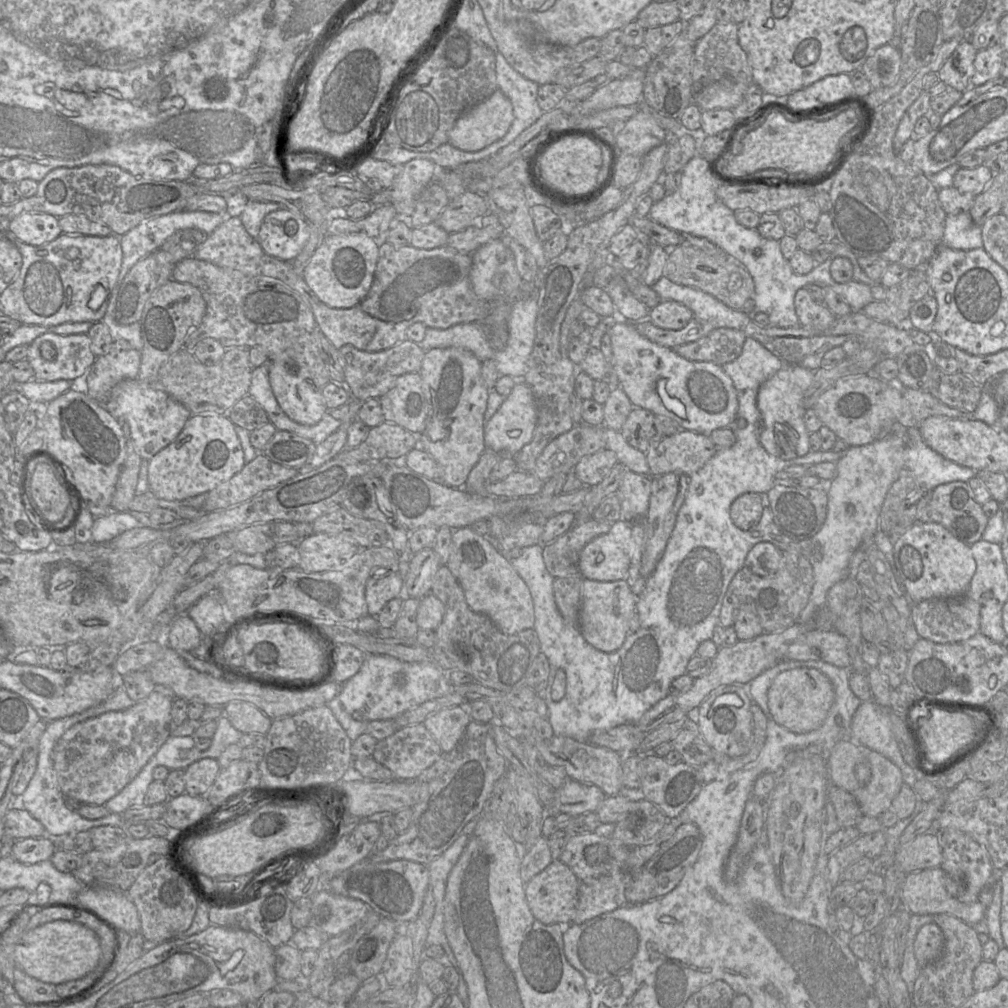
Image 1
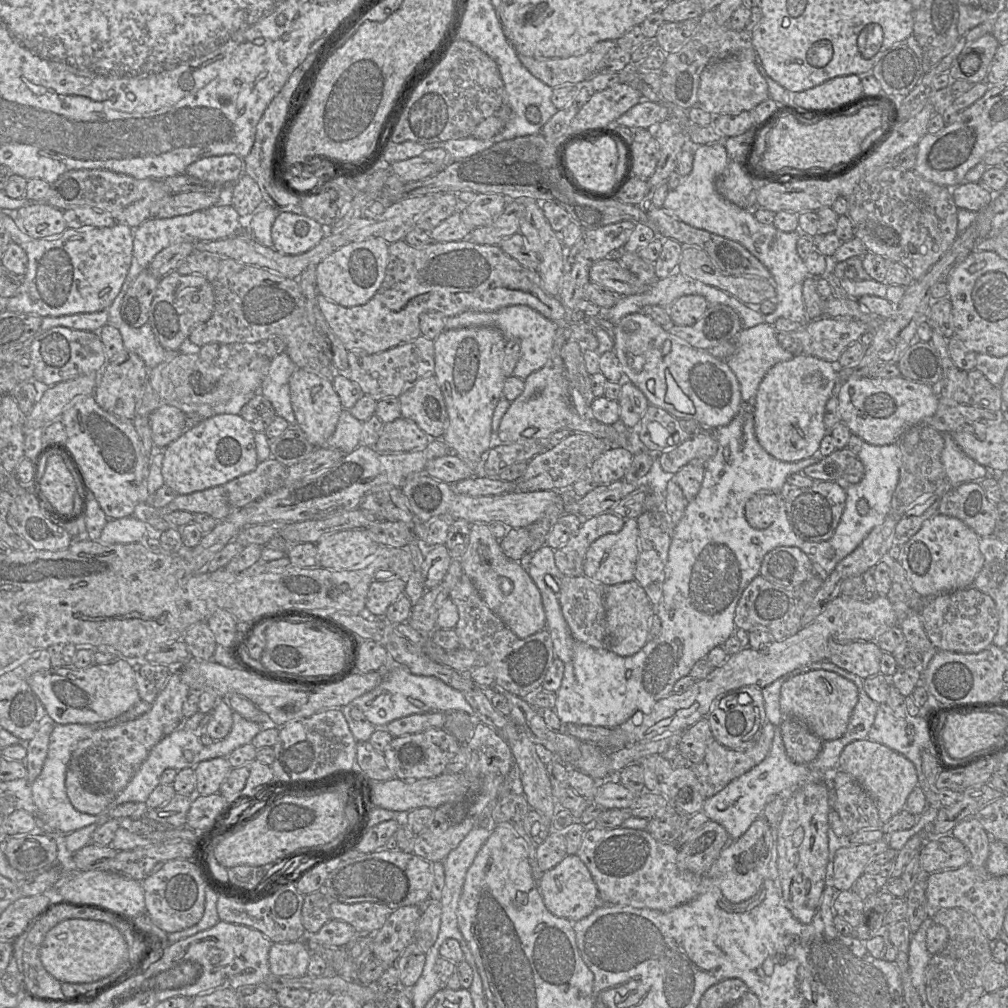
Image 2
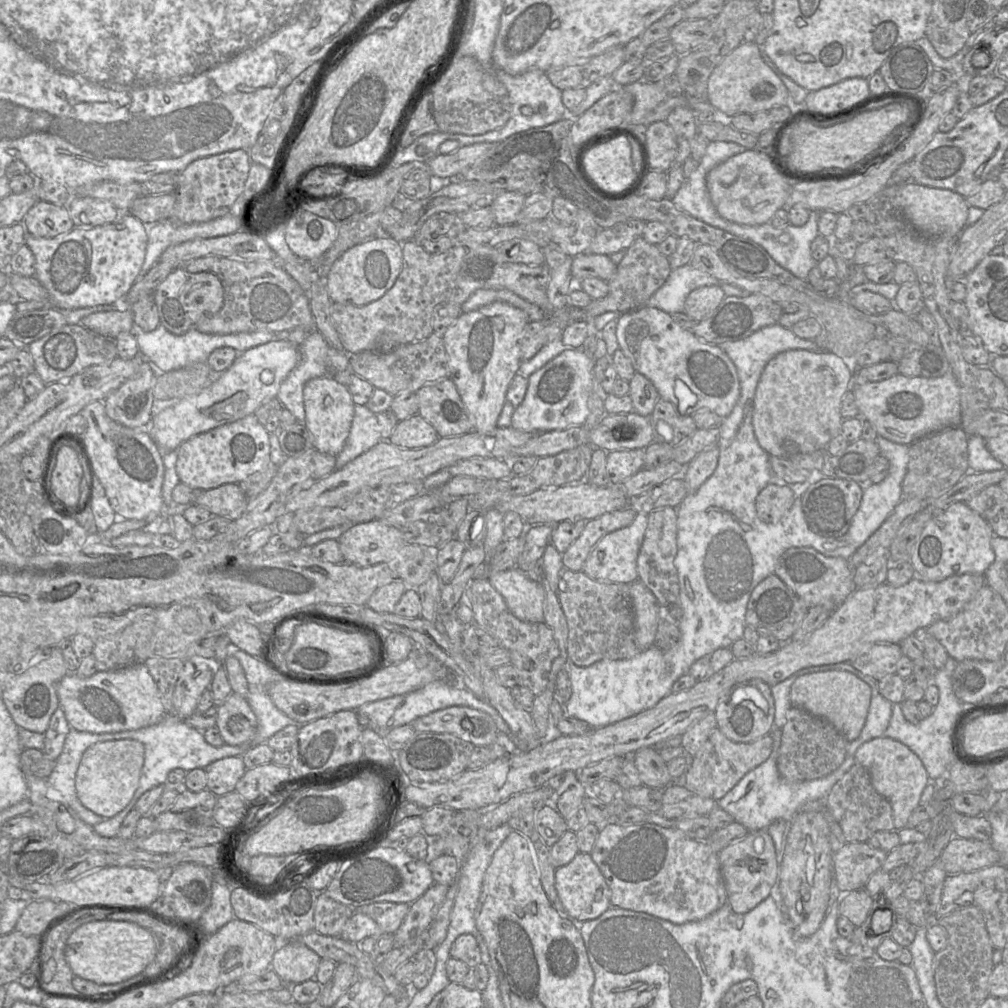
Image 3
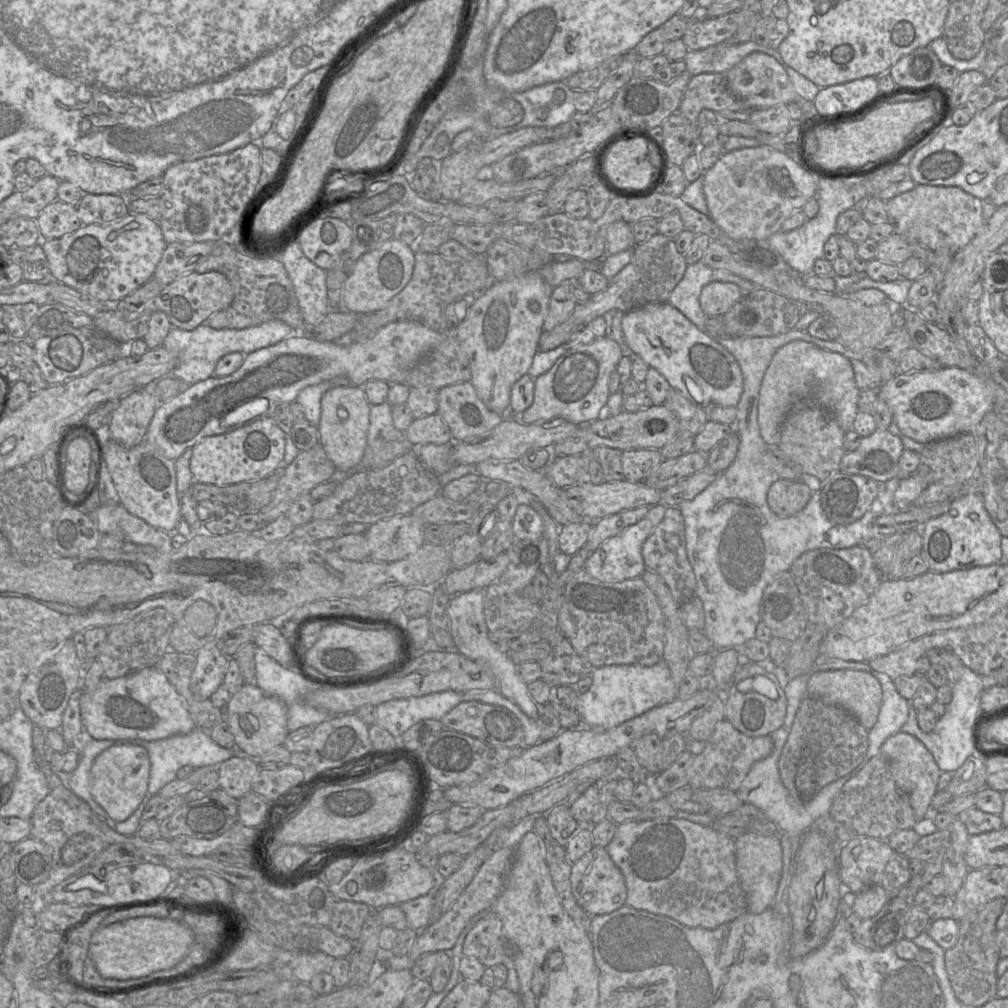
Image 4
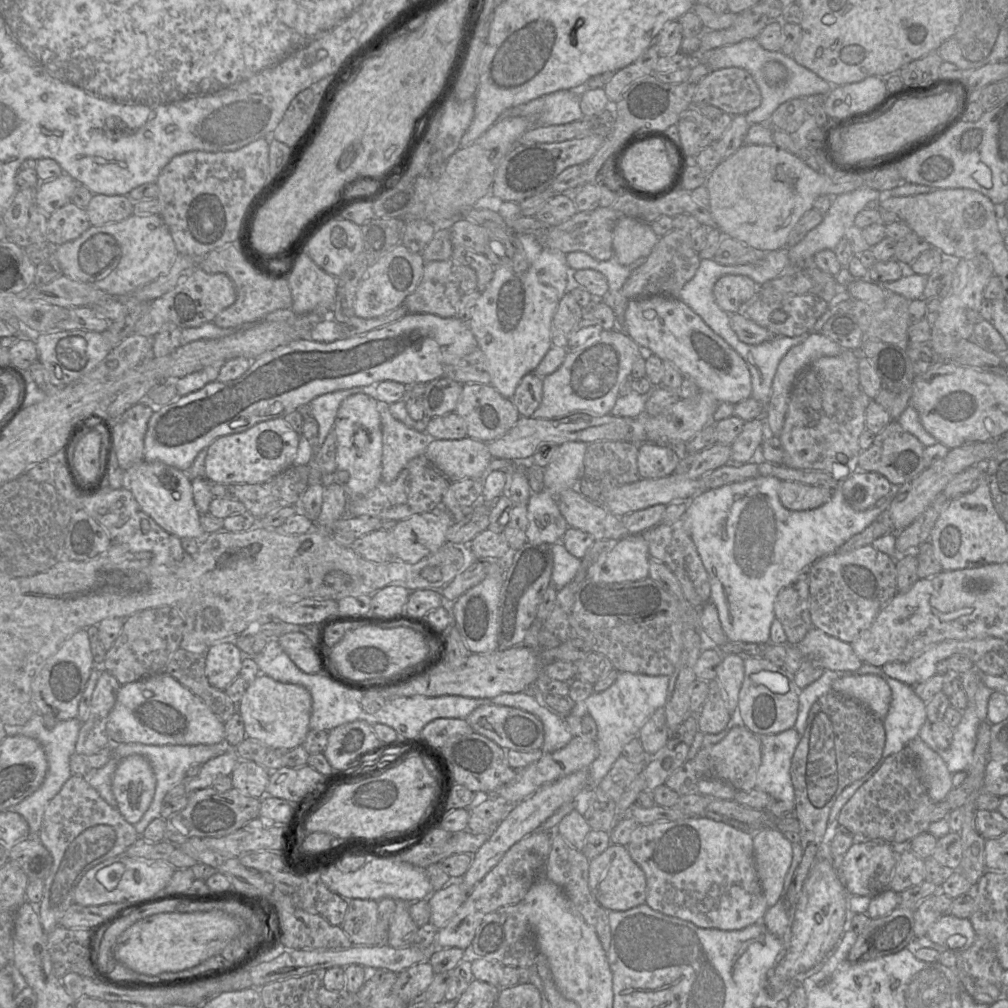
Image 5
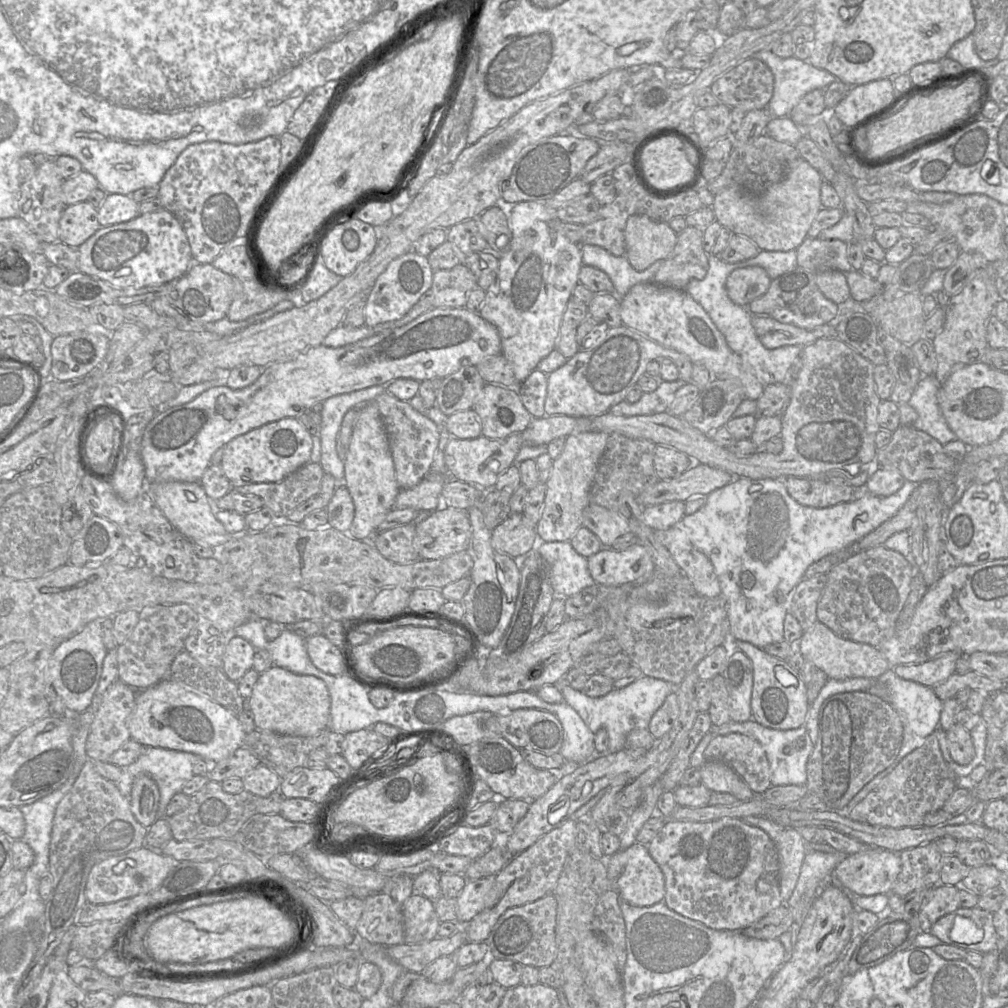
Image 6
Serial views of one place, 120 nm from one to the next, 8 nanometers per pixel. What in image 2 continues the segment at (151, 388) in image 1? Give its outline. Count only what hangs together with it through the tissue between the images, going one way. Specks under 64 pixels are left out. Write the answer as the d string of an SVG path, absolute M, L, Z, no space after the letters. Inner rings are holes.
M163 404L149 416L153 445L165 449L187 428L187 417L178 407Z

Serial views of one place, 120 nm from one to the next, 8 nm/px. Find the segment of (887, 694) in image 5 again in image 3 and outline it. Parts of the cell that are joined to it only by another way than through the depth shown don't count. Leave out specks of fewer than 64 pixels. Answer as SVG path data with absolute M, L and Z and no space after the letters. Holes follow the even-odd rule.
M845 671L812 672L798 677L791 686L791 705L823 718L849 742L859 737L868 714L871 687L852 673Z

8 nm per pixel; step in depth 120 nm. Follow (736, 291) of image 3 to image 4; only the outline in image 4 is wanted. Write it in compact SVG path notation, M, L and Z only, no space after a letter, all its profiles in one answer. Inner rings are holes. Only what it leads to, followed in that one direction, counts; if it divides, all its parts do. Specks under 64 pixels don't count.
M700 261L689 264L667 302L703 331L705 331L708 317L715 316L707 316L703 312L699 297L703 287L713 281L735 283L743 293L764 289L724 269L711 268Z

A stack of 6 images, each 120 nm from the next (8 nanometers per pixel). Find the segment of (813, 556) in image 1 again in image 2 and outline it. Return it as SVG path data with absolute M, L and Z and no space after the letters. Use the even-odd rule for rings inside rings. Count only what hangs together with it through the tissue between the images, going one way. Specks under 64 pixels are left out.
M945 435L941 460L951 486L988 477L989 469L968 457L954 442L951 435ZM865 442L856 455L864 466L864 477L858 483L845 486L845 509L833 536L827 540L835 549L835 556L830 561L837 564L855 550L871 530L890 514L892 495L900 477L900 451L897 442L887 445Z

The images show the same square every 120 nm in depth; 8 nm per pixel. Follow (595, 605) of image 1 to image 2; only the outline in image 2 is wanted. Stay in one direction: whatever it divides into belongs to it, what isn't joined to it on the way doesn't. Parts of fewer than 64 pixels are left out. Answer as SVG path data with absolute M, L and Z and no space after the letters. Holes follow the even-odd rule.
M635 580L605 586L604 604L606 610L606 630L608 649L622 657L639 652L649 640L650 623L656 615L644 589Z

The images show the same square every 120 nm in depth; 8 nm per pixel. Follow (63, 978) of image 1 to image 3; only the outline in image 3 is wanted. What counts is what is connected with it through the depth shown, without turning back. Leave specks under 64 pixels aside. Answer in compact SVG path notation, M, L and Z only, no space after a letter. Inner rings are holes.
M100 920L100 921L92 921L85 923L81 926L79 926L77 929L75 929L72 934L69 936L66 944L65 949L65 957L66 960L74 974L74 976L80 977L84 980L88 980L88 982L94 982L96 986L104 986L109 984L119 984L122 982L125 982L136 975L140 974L156 957L157 954L157 941L154 937L154 935L147 929L137 925L133 922L126 922L126 921L113 921L113 920Z

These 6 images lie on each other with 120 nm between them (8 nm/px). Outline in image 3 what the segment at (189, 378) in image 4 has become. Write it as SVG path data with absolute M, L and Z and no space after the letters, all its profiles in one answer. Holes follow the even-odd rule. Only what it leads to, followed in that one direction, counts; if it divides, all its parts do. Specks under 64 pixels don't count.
M135 324L130 333L137 340L139 355L145 358L160 373L177 370L195 363L206 362L209 355L217 348L229 347L239 354L250 348L264 345L275 338L275 334L266 331L217 335L204 334L196 330L196 328L190 329L183 335L174 335L161 325L151 332L144 332Z

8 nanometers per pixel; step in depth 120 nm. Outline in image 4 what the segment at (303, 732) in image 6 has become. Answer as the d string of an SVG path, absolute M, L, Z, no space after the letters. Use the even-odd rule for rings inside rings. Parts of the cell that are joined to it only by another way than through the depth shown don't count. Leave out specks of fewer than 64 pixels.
M255 683L244 684L232 696L225 710L225 721L234 737L235 745L250 758L258 758L276 746L283 745L289 730L287 706L280 698L262 691Z

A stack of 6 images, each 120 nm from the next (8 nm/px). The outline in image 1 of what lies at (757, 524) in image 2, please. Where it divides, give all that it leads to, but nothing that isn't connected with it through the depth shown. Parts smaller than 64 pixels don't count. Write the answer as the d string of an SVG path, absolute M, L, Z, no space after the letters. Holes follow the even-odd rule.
M745 493L730 506L730 517L736 527L748 531L761 520L766 503L766 495Z

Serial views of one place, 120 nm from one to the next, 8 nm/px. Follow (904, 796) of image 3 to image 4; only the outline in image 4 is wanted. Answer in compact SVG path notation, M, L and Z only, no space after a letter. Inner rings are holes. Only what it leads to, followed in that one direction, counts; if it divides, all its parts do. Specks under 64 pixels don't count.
M904 732L887 738L880 753L888 761L890 774L897 787L907 795L917 820L924 818L937 792L937 783L942 773L932 754L917 738Z

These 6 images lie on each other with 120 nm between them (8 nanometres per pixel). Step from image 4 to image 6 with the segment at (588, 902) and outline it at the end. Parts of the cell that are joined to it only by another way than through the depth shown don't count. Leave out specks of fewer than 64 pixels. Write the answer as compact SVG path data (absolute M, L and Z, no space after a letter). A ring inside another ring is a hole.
M635 842L625 850L619 850L606 858L607 874L622 901L634 906L652 906L664 901L665 878L645 844Z

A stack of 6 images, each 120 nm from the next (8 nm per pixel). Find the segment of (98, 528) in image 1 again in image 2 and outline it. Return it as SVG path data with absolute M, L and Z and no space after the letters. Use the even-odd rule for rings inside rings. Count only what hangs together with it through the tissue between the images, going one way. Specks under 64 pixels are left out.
M133 516L108 519L99 540L103 545L140 542L148 534L148 525Z

